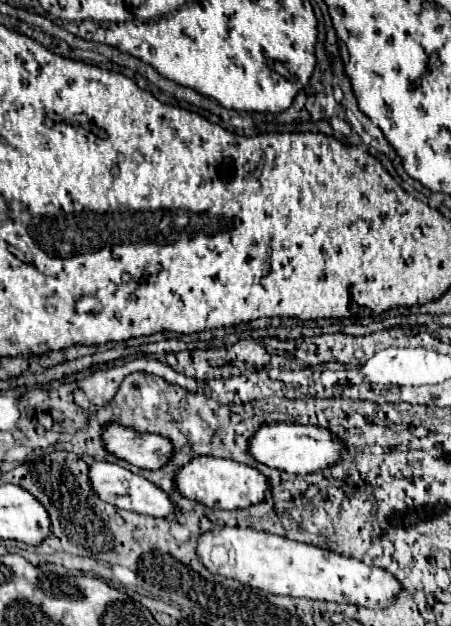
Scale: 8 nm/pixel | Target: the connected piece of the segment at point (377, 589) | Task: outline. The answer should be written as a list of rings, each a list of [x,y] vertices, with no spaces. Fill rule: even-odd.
[[[222,527],[218,533],[208,531],[200,535],[198,557],[214,573],[274,595],[352,603],[372,609],[376,605],[388,605],[402,591],[400,581],[382,567],[366,565],[348,555],[248,527]]]

